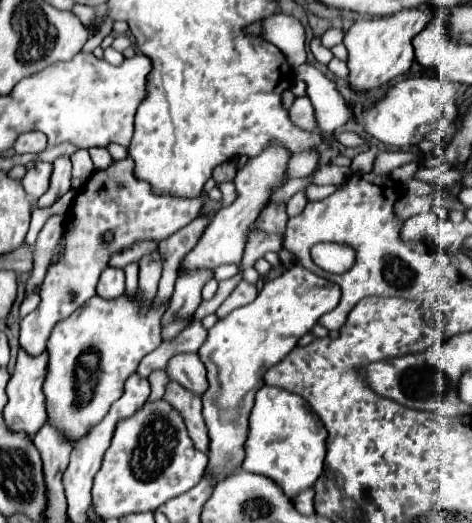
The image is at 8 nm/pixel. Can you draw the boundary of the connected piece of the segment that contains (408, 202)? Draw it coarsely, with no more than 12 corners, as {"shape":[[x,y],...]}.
{"shape":[[404,193],[395,204],[395,215],[403,221],[433,212],[449,219],[449,212],[432,203],[431,195]]}

